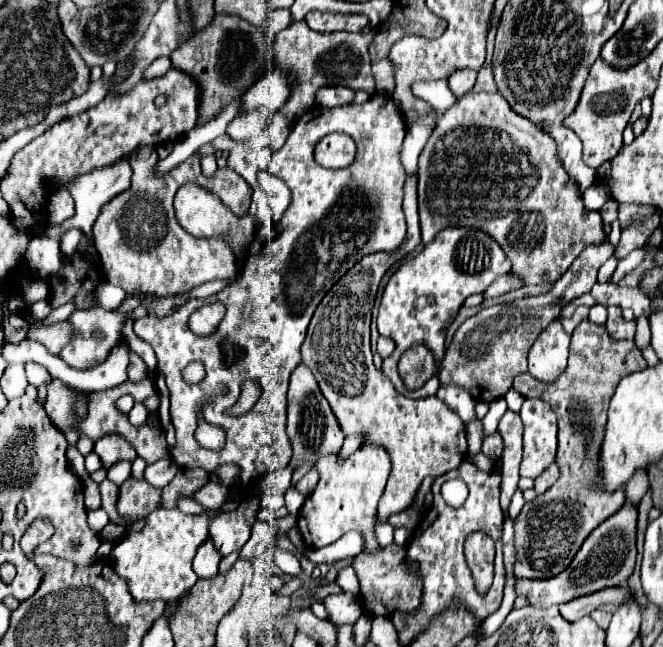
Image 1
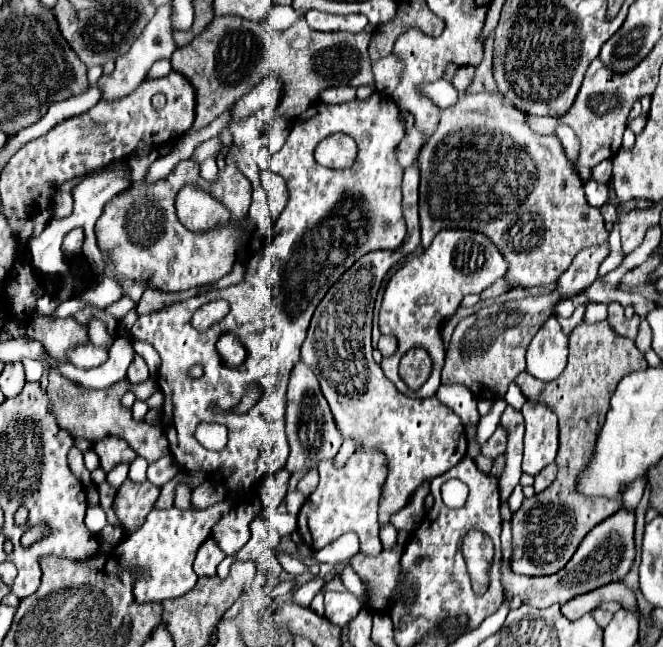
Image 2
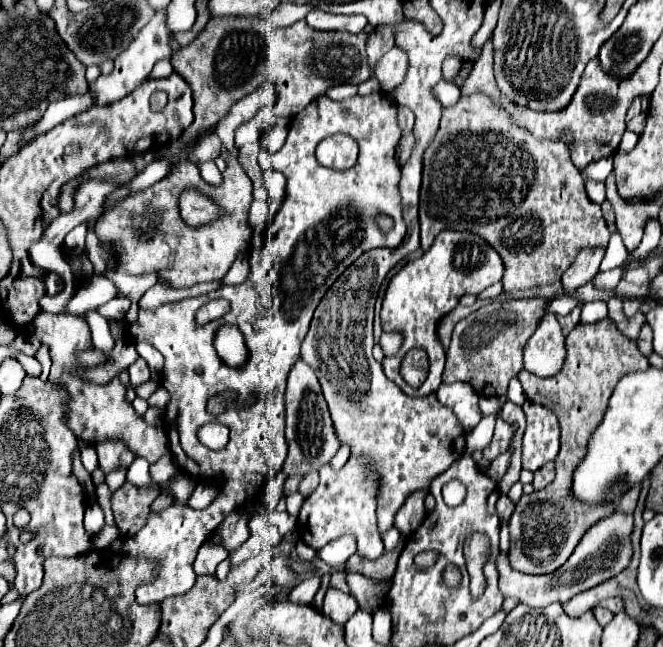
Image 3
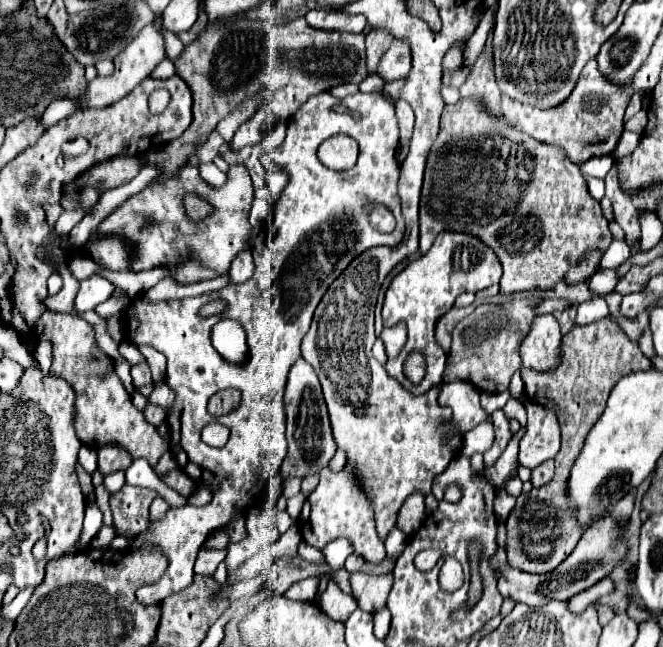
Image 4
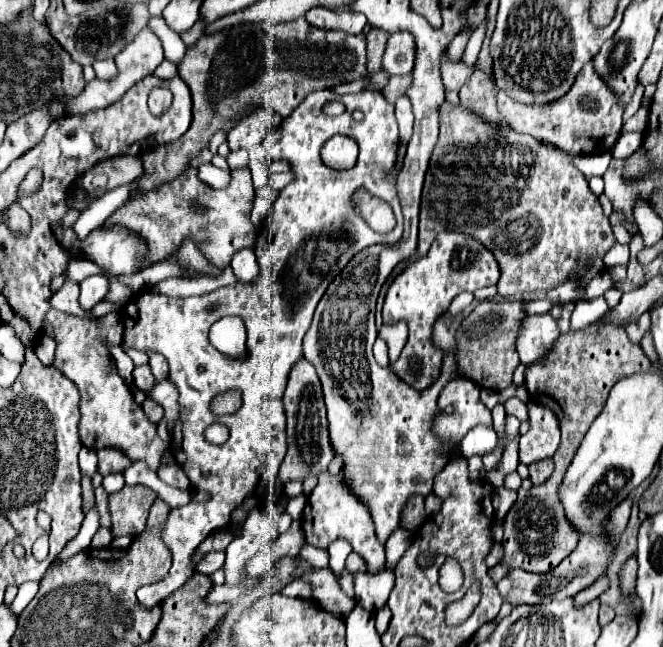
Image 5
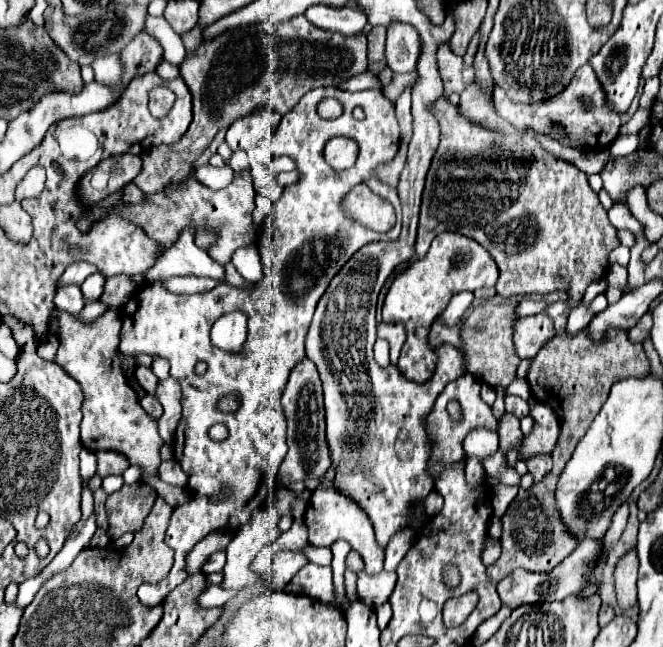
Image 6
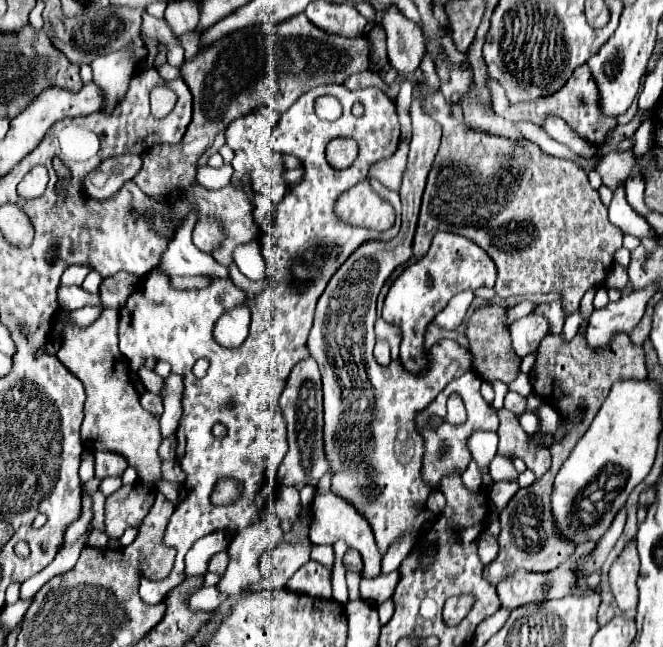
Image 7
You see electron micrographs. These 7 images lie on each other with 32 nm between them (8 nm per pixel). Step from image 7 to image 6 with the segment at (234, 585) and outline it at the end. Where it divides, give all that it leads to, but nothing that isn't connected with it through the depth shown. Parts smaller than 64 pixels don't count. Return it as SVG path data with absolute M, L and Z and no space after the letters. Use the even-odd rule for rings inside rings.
M258 508L252 512L250 520L236 532L234 540L226 548L226 566L224 566L224 588L240 590L248 584L254 584L260 576L250 570L254 556L278 536L278 512L276 508Z

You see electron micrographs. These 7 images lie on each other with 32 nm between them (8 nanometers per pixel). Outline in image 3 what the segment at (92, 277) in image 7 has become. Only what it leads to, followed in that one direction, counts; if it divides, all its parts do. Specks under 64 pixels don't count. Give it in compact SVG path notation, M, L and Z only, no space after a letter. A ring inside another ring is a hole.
M92 276L78 288L76 296L64 306L62 314L82 314L88 310L96 310L98 306L118 298L118 288L106 276Z

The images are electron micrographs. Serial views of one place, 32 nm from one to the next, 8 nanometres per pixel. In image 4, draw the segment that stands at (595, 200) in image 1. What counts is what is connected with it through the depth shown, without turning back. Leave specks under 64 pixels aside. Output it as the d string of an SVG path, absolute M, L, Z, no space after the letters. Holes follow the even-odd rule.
M590 178L588 180L588 192L592 198L596 198L600 202L604 198L604 182L598 178Z

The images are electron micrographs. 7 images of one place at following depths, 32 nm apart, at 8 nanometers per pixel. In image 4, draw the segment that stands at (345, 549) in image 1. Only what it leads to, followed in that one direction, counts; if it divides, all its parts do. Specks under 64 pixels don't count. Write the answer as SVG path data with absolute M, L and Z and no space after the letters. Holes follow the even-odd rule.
M338 538L338 540L334 540L332 544L328 544L328 546L322 550L322 554L324 554L324 558L326 558L326 564L330 564L332 570L340 570L340 568L344 566L346 558L348 558L352 552L354 552L352 540L348 542L346 538Z

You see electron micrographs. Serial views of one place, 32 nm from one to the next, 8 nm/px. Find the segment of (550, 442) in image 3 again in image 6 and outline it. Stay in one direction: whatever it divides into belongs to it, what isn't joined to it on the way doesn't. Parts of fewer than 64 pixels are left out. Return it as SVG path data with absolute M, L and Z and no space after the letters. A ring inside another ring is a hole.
M534 404L530 406L530 416L534 420L532 432L522 438L520 458L528 460L542 454L552 454L560 436L560 422L550 406Z

